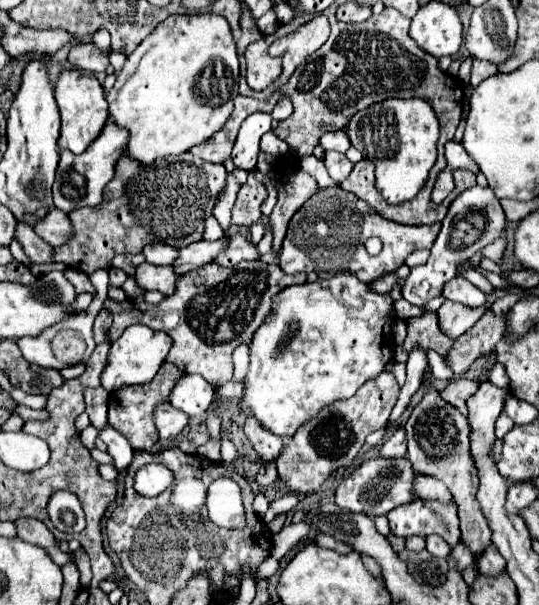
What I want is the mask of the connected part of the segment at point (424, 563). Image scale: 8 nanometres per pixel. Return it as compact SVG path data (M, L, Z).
M402 550L398 556L408 562L410 574L414 576L416 582L432 584L432 586L440 586L442 582L446 582L448 562L442 560L442 558L432 556L428 550L422 550L422 552Z

